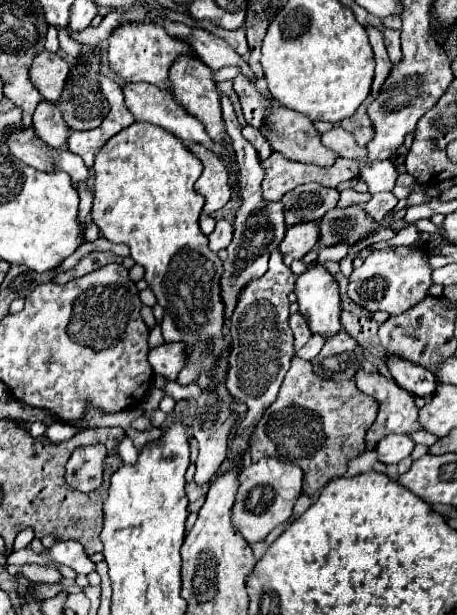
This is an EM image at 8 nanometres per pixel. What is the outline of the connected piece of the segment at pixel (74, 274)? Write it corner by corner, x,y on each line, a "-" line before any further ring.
89,253
89,255
85,255
71,271
59,273
53,281
63,285
63,283
67,283
67,281
71,281
71,279
77,279
77,277
83,277
83,275
87,275
87,273
91,273
91,271
103,267
103,265
121,263
121,261
123,261
123,259
117,257
117,255
113,255
113,253

